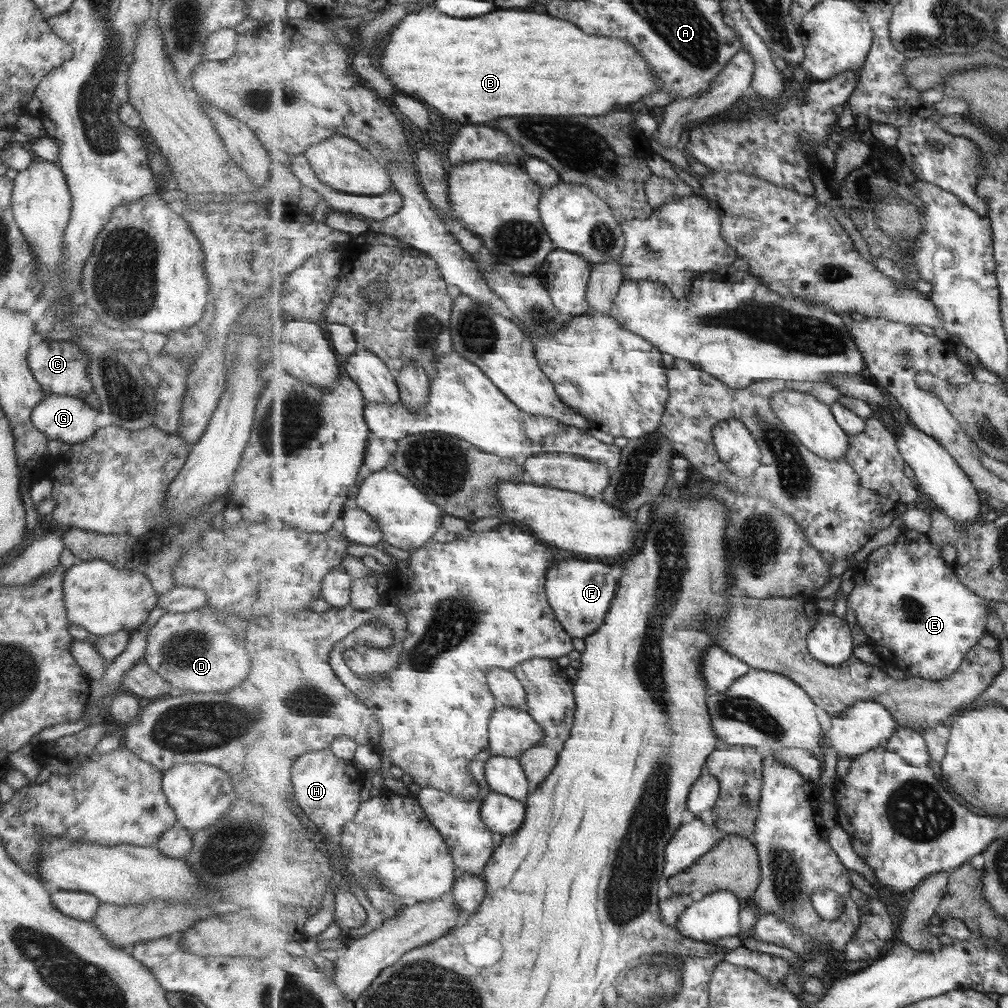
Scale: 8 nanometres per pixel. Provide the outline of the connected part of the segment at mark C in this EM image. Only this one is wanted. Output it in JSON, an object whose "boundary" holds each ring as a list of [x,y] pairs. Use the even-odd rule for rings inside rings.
{"boundary":[[[34,341],[27,350],[26,361],[32,378],[45,395],[71,396],[83,400],[86,394],[94,392],[87,378],[87,366],[90,360],[79,350],[79,346],[69,341]]]}

